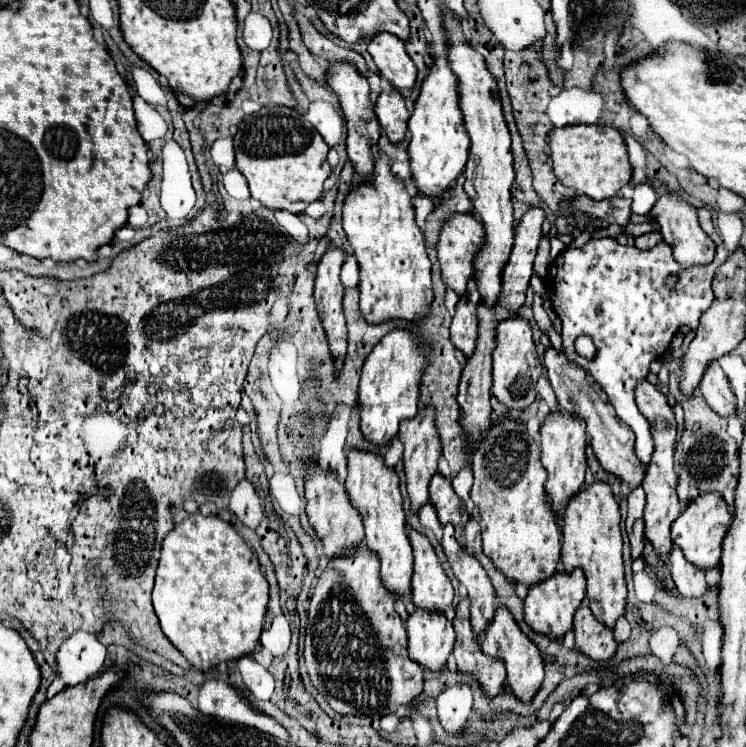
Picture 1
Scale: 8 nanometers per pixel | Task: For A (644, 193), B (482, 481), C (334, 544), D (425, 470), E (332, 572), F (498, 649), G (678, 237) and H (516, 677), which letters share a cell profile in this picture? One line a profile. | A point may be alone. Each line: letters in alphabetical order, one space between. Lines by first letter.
A
B
C
D
E
F H
G

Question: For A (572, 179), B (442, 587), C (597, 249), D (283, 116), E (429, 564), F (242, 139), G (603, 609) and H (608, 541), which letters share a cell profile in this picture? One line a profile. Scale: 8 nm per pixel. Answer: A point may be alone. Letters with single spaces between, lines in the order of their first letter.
A
B E
C
D F
G H

